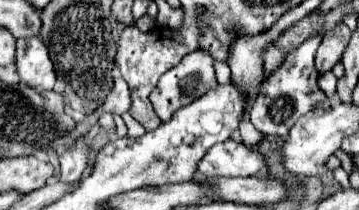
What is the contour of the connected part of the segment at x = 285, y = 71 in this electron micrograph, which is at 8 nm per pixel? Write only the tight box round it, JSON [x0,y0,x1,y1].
[250,34,328,138]

